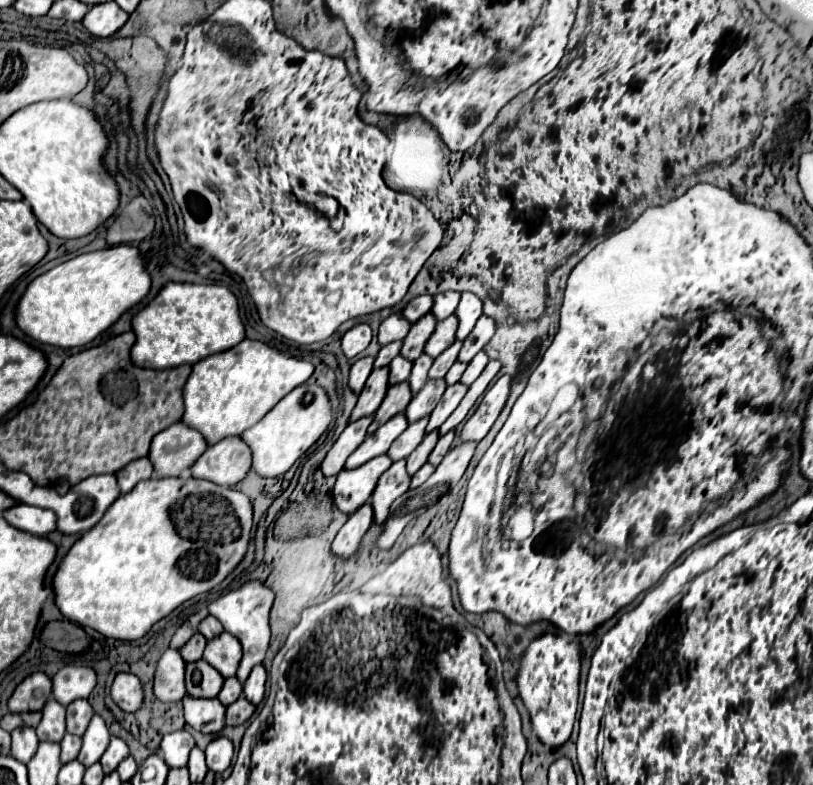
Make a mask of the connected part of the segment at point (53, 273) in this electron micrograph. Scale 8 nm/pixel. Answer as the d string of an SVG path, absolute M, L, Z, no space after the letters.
M129 244L109 246L75 256L37 276L17 302L15 322L25 336L39 344L83 346L107 330L125 310L141 302L149 288L151 278L145 272L139 250Z

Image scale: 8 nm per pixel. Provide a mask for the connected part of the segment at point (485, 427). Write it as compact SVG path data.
M501 376L485 392L485 396L479 402L477 410L473 412L473 416L465 422L465 426L463 426L461 434L459 434L459 442L479 442L479 440L485 438L485 434L489 432L489 428L497 420L501 408L505 406L509 390L511 390L511 378L509 376Z

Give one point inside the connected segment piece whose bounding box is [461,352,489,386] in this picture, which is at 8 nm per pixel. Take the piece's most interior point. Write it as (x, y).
(475, 367)

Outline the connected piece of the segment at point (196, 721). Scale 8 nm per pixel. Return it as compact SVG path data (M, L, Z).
M185 696L183 700L185 722L203 734L217 734L225 726L225 708L217 698L193 698Z

